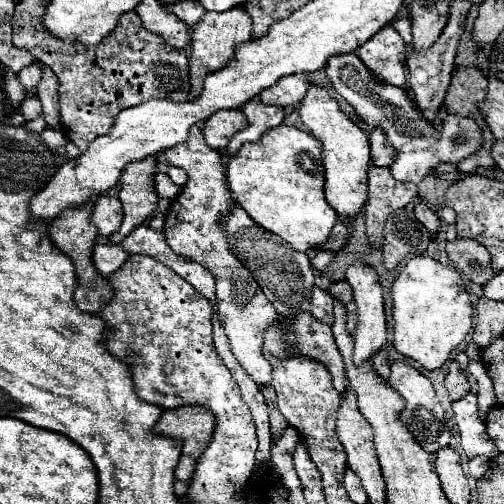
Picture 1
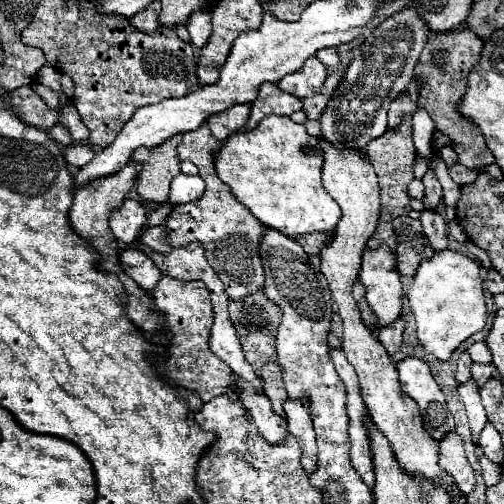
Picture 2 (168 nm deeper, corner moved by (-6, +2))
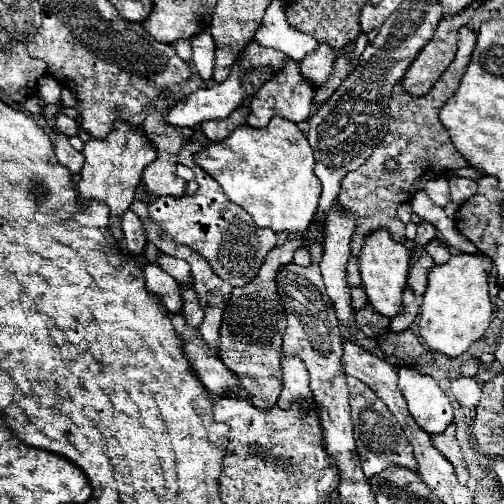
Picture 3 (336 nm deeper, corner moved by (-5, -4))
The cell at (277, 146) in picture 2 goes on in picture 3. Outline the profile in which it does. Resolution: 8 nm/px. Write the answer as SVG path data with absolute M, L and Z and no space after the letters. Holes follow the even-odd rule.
M273 118L265 128L239 126L221 142L209 142L193 160L219 182L231 202L245 208L259 228L305 234L317 212L321 182L313 174L311 146L295 122Z

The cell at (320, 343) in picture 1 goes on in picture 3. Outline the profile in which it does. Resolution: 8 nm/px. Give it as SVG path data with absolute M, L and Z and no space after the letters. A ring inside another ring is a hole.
M347 376L347 384L351 390L351 420L353 420L353 432L355 432L355 442L357 442L357 452L359 452L363 472L369 478L373 474L387 470L389 466L401 466L417 472L413 446L405 438L403 428L397 422L393 422L393 414L387 410L385 402L371 388L367 388L361 380L353 376Z

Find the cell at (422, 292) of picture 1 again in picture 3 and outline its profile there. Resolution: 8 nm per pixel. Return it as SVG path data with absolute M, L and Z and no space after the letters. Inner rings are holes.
M457 254L451 256L449 262L431 268L419 322L419 334L431 350L455 358L485 334L493 314L491 296L487 292L491 268L493 260L485 254Z

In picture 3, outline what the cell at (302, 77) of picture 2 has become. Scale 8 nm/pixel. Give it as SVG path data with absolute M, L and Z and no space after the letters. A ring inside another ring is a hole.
M319 44L301 62L301 72L313 82L313 86L321 86L329 78L329 74L333 72L335 58L337 58L335 50L329 44Z

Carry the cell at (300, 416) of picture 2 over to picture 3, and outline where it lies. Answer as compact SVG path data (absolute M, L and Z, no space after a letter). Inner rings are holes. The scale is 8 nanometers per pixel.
M283 354L281 356L281 370L283 370L283 376L281 376L283 390L279 396L279 404L285 408L297 398L307 398L307 402L311 402L309 376L307 376L307 368L305 368L303 360L297 356Z

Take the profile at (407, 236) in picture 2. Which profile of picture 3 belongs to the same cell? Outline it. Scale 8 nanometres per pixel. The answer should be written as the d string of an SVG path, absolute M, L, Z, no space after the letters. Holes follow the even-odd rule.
M421 250L419 254L423 254L423 256L415 264L411 264L409 284L411 284L411 288L413 288L413 292L417 296L423 296L425 290L427 290L427 274L433 268L433 260L429 260L429 256L427 256L425 250Z

